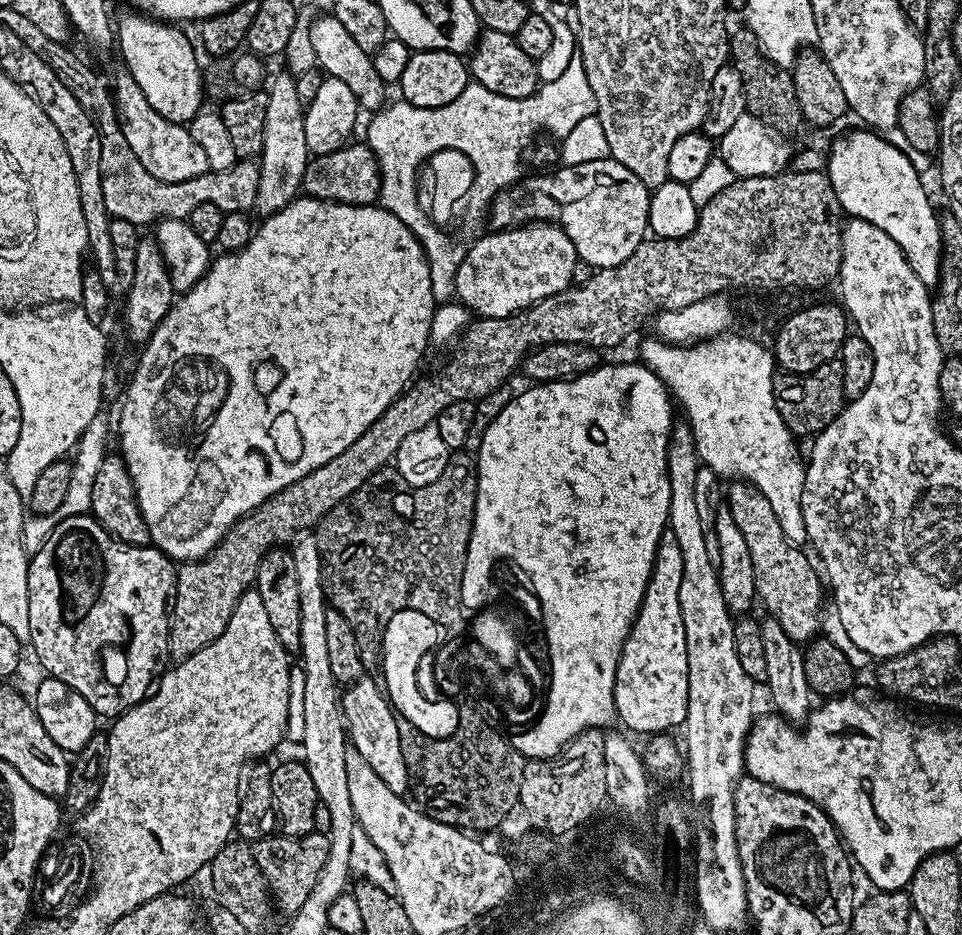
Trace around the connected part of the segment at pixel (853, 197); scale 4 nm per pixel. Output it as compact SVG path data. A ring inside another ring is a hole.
M863 130L864 132L848 132L840 136L832 144L832 150L827 151L826 174L834 186L834 194L838 198L841 209L849 217L865 220L878 230L890 234L894 242L902 250L902 254L910 262L910 270L918 274L924 284L935 285L940 279L940 262L942 259L942 237L940 235L940 220L928 201L928 192L924 189L921 173L916 172L910 158L902 150L894 147L879 131Z

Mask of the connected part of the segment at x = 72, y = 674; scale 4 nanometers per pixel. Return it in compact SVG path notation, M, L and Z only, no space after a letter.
M90 514L65 516L28 562L28 640L51 679L66 682L66 686L78 690L90 702L97 717L115 718L139 704L153 687L156 663L168 650L173 595L174 564L159 548L124 544L114 539Z

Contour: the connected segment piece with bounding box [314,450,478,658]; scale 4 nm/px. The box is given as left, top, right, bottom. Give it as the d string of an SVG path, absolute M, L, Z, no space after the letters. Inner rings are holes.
M456 450L449 455L442 474L438 474L438 478L434 478L434 482L430 482L421 488L407 484L401 478L399 472L396 471L395 467L379 468L370 480L362 482L362 486L358 490L354 490L354 494L350 494L350 498L346 498L338 506L334 506L334 510L327 512L320 520L320 523L316 525L314 539L318 554L320 555L321 584L324 587L324 594L327 596L327 603L331 607L337 608L342 614L342 618L346 618L346 622L350 622L350 626L354 626L354 638L358 638L358 650L365 656L374 654L378 658L383 655L384 643L388 637L388 628L392 628L392 620L396 620L396 616L412 616L412 612L416 612L416 616L426 616L424 608L446 608L448 606L448 602L444 604L442 599L436 600L436 592L404 592L404 580L416 580L416 576L420 576L420 572L424 572L424 568L428 568L428 564L463 566L466 562L466 550L470 542L472 523L476 517L477 494L478 474L476 473L476 456L470 452Z

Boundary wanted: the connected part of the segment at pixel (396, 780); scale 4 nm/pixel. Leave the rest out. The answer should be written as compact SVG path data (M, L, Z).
M361 678L347 685L342 692L342 713L351 747L354 747L384 784L398 795L405 795L410 788L408 771L402 758L402 730L398 728L394 711L381 685L369 678Z

